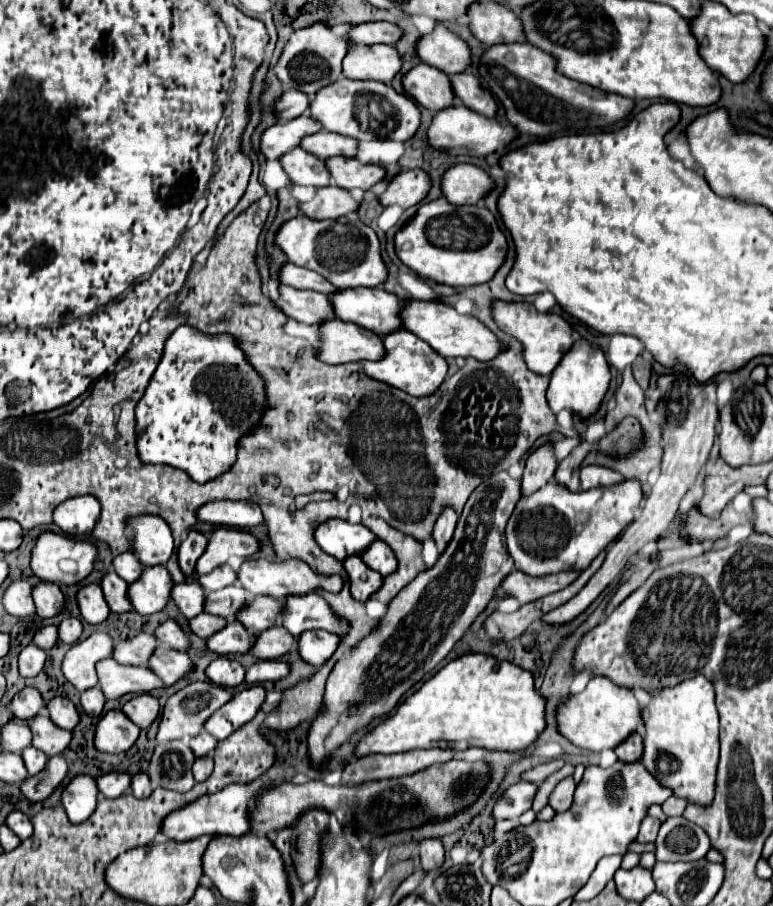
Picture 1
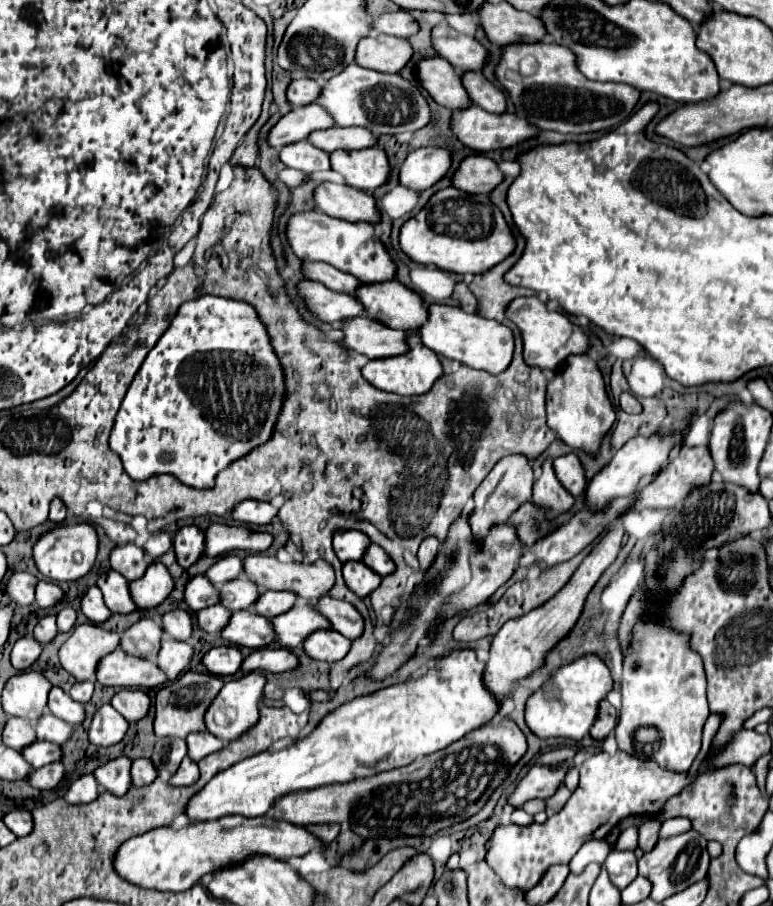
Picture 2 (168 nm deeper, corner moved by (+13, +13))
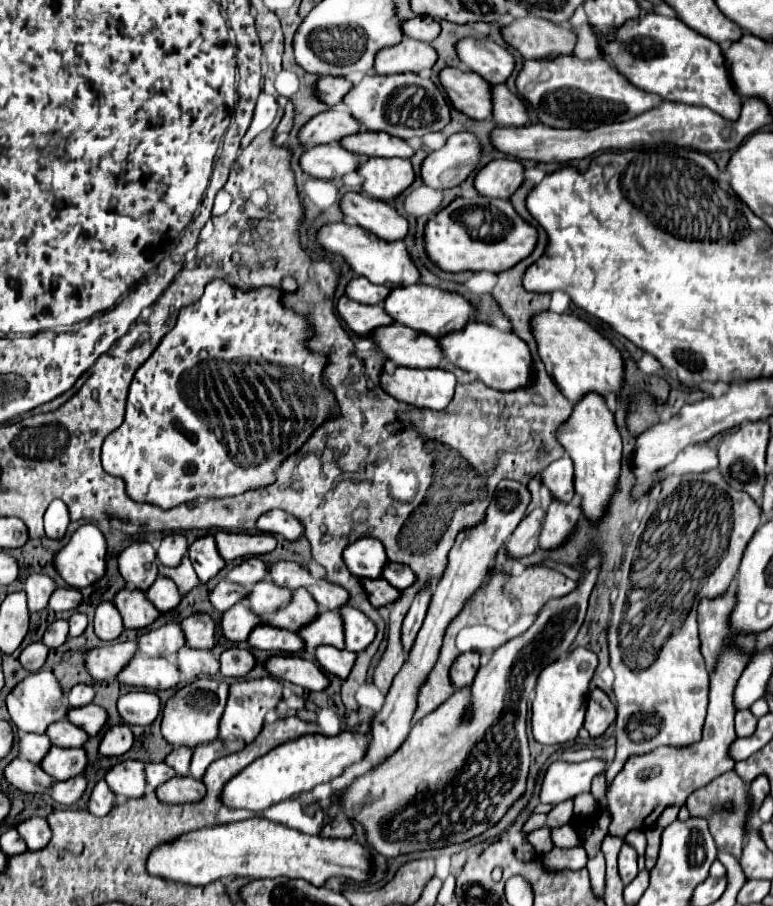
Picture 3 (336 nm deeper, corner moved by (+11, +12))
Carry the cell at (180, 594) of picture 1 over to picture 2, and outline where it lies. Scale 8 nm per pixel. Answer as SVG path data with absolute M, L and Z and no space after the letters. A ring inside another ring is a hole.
M193 576L185 584L185 602L193 612L197 612L199 608L217 604L219 596L217 596L217 590L213 588L213 584L209 584L205 576Z

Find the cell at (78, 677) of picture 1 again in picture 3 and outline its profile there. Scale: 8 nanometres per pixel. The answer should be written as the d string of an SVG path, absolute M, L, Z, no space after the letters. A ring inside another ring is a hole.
M135 641L107 643L101 649L89 651L87 671L95 681L115 679L127 667L127 663L135 657L135 653L137 653L137 643Z

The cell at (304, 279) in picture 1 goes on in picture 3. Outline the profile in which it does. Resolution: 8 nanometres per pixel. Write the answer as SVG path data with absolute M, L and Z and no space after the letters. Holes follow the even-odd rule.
M357 277L347 285L347 297L363 305L379 305L389 297L391 289L383 285L373 285L365 277Z

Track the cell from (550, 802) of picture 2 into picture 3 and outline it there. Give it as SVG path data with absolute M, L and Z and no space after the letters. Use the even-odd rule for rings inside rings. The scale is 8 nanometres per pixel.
M563 801L553 807L553 811L547 815L547 827L555 829L561 825L567 825L573 821L573 801Z

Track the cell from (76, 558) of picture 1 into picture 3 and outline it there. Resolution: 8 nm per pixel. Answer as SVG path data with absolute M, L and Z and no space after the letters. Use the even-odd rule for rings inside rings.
M95 525L79 527L69 545L55 555L55 569L73 589L97 583L105 575L107 541Z

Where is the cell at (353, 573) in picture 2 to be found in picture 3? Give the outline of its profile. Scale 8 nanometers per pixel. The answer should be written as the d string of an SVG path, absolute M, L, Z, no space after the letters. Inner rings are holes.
M361 579L361 581L365 585L369 601L375 607L385 607L389 603L395 603L401 597L401 591L395 589L393 585L389 585L385 579L377 579L377 581L365 581L365 579Z

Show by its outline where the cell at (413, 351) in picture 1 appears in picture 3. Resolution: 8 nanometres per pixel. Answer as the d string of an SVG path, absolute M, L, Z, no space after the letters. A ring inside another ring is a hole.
M397 367L395 373L381 375L381 387L409 405L421 409L441 411L455 395L455 375L445 369L405 369Z

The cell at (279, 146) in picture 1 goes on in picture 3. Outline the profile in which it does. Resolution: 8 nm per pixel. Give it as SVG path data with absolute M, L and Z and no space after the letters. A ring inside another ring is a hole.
M329 109L325 113L315 115L301 129L299 139L301 139L301 143L315 147L321 143L339 143L343 137L349 137L349 135L355 135L361 131L363 131L363 127L353 115Z

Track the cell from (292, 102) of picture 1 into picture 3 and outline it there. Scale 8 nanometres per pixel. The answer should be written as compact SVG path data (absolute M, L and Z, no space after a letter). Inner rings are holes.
M323 75L317 81L317 95L323 103L327 103L329 107L337 105L343 101L343 97L351 91L353 83L345 77L333 77L333 75Z

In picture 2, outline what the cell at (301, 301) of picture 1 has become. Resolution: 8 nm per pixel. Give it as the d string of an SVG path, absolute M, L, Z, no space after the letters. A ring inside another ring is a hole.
M299 280L297 294L305 302L305 308L321 322L335 324L345 318L353 318L353 316L363 314L361 304L351 294L333 292L333 290L325 288L323 284Z

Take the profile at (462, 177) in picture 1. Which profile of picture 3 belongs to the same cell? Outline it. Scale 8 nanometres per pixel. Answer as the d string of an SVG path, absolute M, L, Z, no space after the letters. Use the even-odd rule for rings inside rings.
M495 159L477 171L475 189L483 197L509 199L525 181L523 165L517 159Z

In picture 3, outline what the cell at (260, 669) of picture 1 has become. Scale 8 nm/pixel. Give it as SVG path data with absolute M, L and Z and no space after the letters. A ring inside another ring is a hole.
M273 655L265 665L273 677L285 679L309 691L323 691L329 685L329 677L315 663L297 655Z

